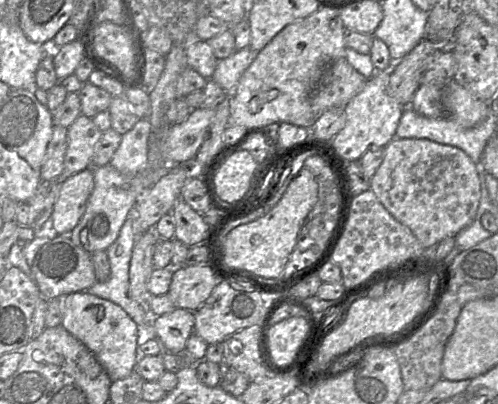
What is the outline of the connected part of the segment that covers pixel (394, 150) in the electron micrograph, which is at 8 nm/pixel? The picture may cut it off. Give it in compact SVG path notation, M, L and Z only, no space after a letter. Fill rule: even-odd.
M394 137L384 147L384 159L370 180L370 189L387 211L412 231L423 248L428 248L447 237L455 237L474 221L481 197L479 169L458 147L429 139Z

